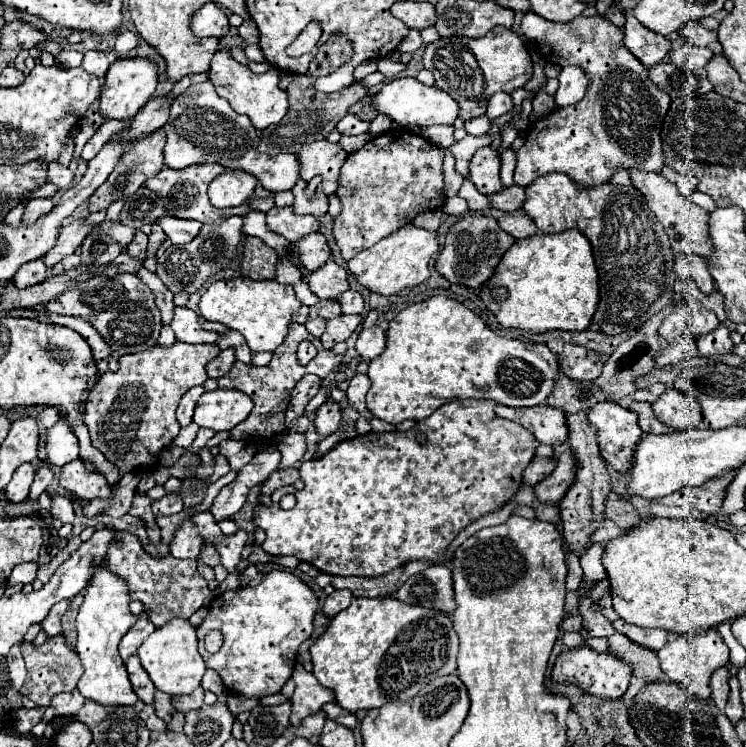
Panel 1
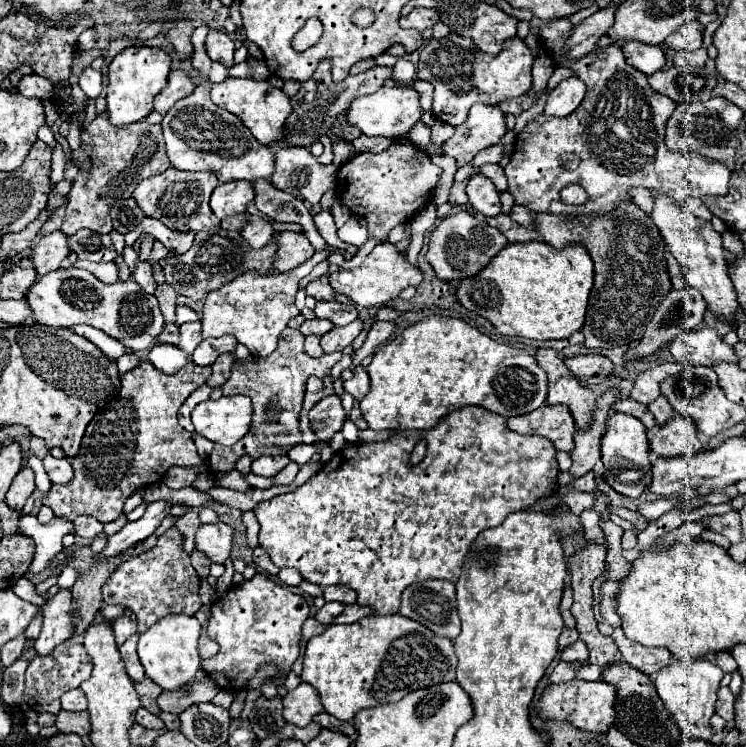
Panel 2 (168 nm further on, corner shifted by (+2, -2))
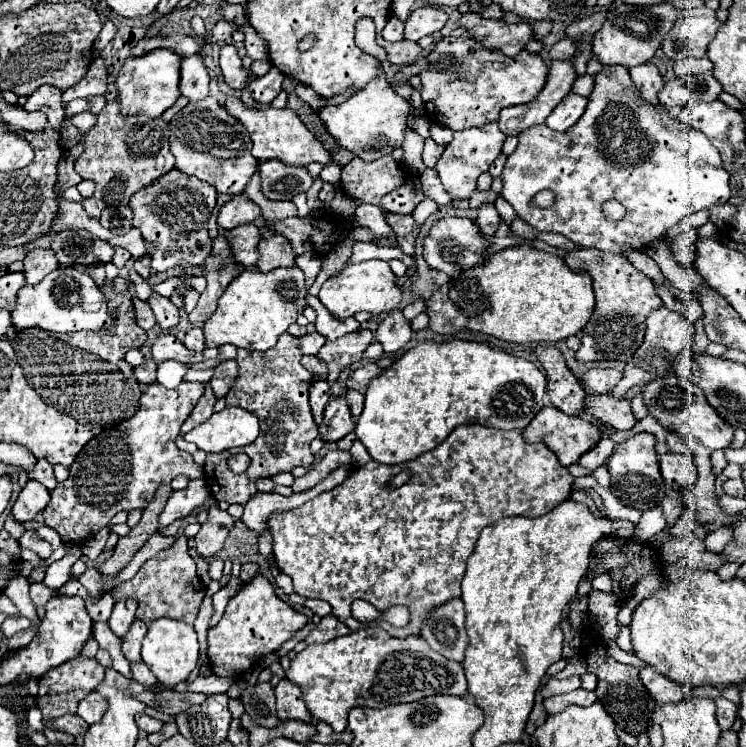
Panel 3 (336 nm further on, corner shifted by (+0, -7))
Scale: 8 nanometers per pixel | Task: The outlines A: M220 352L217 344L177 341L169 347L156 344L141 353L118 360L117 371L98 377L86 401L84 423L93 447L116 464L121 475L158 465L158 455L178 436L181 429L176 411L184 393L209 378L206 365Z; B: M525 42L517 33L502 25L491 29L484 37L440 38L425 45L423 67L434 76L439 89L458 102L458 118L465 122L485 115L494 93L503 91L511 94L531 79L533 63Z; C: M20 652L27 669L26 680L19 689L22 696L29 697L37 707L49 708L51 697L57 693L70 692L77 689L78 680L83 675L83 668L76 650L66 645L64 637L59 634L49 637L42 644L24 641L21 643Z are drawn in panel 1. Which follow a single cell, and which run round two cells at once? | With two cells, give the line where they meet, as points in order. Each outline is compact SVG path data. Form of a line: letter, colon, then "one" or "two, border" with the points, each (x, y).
A: one
B: one
C: one

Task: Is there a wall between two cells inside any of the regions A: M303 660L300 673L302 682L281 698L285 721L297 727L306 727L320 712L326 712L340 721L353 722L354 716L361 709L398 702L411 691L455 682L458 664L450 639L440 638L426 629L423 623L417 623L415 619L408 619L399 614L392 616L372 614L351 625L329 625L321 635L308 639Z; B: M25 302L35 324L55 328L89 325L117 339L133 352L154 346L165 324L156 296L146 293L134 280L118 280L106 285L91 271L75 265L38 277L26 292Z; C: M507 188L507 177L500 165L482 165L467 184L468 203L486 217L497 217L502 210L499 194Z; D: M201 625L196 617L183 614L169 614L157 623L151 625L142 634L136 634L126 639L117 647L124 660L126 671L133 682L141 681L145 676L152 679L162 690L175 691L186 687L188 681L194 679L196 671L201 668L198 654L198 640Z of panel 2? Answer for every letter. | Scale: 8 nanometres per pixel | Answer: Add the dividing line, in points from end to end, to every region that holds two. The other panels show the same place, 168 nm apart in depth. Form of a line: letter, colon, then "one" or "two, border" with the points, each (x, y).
A: two, border (302, 682), (308, 683), (315, 690), (323, 711)
B: one
C: two, border (477, 172), (483, 174), (499, 193)
D: two, border (139, 634), (136, 652), (145, 675)

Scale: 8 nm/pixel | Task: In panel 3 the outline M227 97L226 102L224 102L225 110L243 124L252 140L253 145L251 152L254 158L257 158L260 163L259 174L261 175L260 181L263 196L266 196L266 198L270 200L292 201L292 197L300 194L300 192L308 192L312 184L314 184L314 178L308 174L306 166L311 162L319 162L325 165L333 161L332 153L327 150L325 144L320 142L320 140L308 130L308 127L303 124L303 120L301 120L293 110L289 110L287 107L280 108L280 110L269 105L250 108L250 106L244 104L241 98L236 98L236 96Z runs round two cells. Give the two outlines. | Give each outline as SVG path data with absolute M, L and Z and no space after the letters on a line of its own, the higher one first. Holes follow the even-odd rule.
M227 97L224 108L246 128L253 144L251 152L260 164L267 160L278 159L289 166L306 167L311 162L325 165L333 161L332 153L327 150L325 144L308 130L303 120L293 110L287 107L278 110L269 105L250 108L241 98Z
M278 159L262 162L259 167L263 196L270 200L291 200L300 192L308 192L314 178L305 166L289 166Z

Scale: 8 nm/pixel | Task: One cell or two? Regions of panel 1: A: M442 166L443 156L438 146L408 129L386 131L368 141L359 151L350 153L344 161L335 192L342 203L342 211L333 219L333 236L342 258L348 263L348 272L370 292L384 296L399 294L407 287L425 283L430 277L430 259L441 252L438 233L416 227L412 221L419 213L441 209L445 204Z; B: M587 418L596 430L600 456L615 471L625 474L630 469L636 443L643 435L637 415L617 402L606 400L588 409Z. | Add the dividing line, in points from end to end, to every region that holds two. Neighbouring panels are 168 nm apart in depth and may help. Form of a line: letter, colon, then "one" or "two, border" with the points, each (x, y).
A: two, border (411, 223), (406, 222), (368, 248), (360, 250), (347, 262)
B: one

